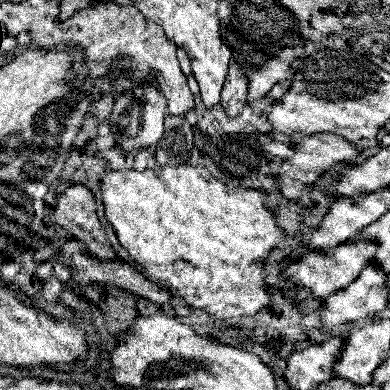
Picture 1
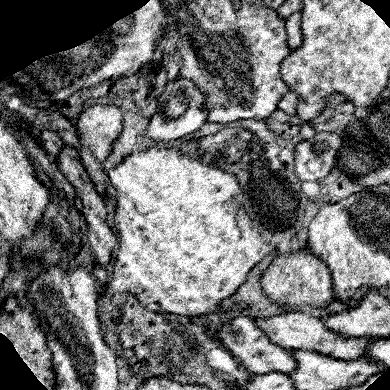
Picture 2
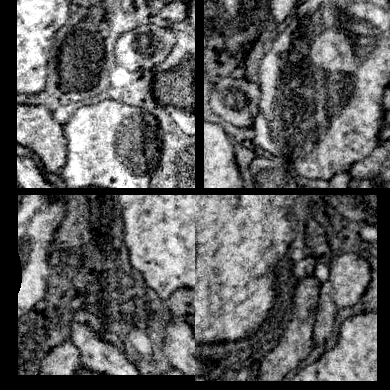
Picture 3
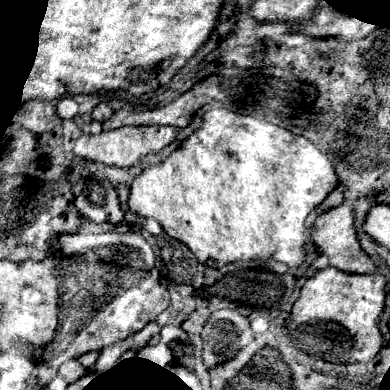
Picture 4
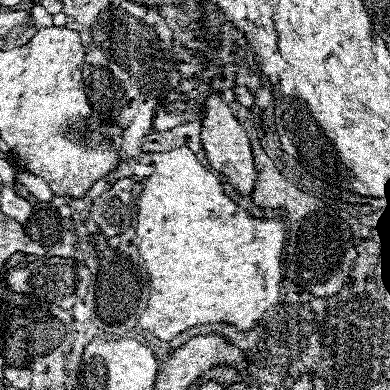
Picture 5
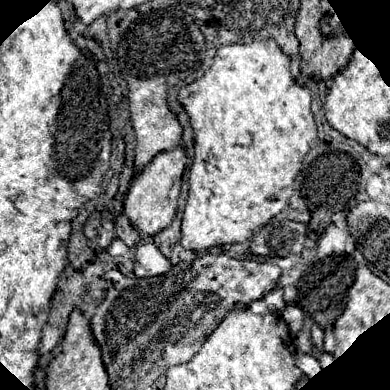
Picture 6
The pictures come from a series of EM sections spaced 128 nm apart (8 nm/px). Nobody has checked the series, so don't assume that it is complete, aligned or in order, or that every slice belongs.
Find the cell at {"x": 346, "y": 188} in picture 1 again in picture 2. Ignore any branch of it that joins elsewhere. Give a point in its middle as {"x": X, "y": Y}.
{"x": 376, "y": 316}

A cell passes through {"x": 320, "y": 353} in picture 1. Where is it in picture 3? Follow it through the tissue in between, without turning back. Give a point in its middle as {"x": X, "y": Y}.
{"x": 98, "y": 356}

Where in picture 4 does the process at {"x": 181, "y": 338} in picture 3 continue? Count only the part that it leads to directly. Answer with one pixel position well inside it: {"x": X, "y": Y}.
{"x": 382, "y": 222}

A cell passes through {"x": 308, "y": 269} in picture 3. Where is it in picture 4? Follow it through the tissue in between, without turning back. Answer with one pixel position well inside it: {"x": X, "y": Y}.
{"x": 103, "y": 112}

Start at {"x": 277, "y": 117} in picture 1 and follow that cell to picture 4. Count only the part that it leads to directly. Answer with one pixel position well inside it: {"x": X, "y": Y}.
{"x": 335, "y": 320}

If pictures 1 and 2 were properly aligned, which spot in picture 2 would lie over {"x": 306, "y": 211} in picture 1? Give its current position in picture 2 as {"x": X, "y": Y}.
{"x": 253, "y": 290}

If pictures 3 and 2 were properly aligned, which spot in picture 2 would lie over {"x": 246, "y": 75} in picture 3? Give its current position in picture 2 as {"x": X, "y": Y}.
{"x": 161, "y": 83}

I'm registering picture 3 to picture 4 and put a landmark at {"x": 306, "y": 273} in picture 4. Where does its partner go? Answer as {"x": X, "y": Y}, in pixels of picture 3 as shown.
{"x": 67, "y": 118}

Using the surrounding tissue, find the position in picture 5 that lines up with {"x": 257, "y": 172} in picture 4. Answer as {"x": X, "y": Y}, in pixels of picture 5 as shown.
{"x": 234, "y": 256}

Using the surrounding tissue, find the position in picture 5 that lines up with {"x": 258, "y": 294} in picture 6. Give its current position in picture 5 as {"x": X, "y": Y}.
{"x": 77, "y": 174}

